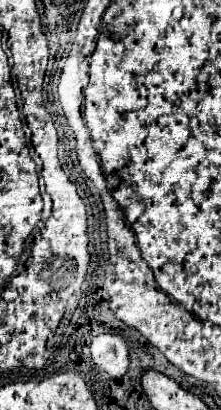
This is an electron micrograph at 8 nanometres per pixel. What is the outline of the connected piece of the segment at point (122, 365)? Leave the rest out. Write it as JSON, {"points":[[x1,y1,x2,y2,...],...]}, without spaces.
{"points":[[105,333,105,335,93,337,91,357,111,377,121,377,123,373,127,373,129,349,127,349,127,343,119,335]]}

